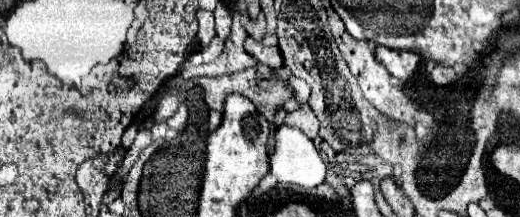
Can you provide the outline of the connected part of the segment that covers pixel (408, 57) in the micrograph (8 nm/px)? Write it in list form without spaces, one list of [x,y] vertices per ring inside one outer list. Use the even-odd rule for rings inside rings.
[[[376,47],[376,55],[378,59],[384,61],[386,69],[400,81],[408,81],[420,63],[420,57],[412,51],[394,51],[388,47]]]

